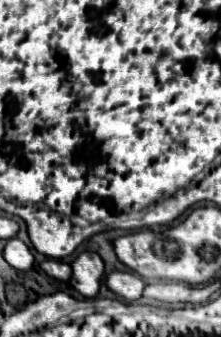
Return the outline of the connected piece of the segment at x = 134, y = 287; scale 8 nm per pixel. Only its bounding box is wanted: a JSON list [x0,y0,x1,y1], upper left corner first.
[104,271,144,303]

